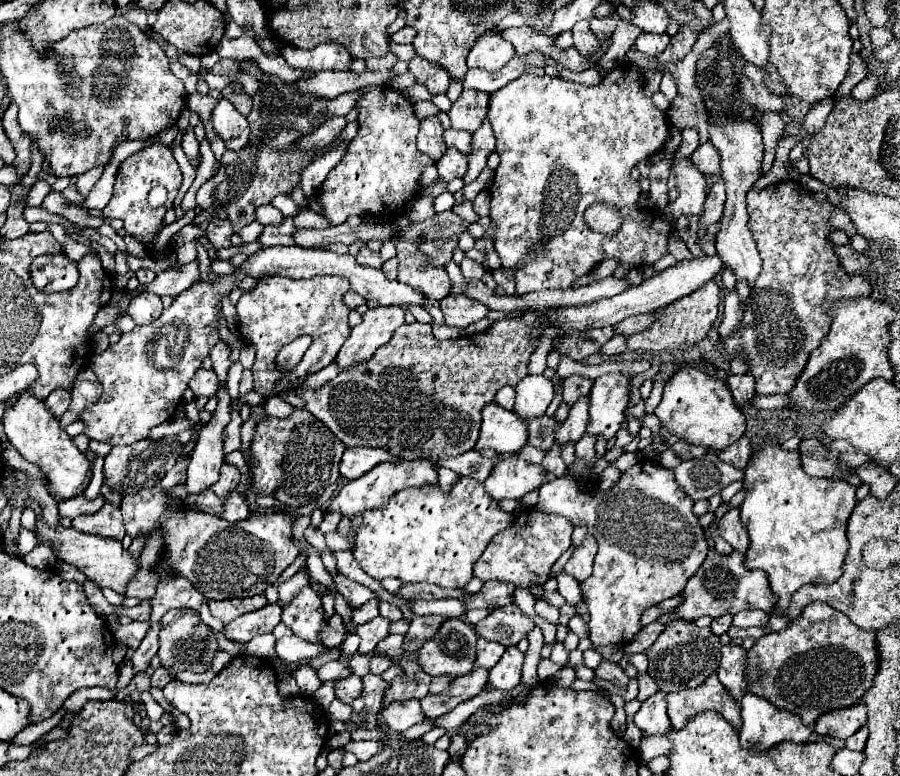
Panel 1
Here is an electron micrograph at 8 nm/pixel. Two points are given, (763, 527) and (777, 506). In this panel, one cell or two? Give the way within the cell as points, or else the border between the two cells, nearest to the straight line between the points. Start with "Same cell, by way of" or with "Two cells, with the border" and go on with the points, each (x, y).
Same cell, by way of (768, 516)

